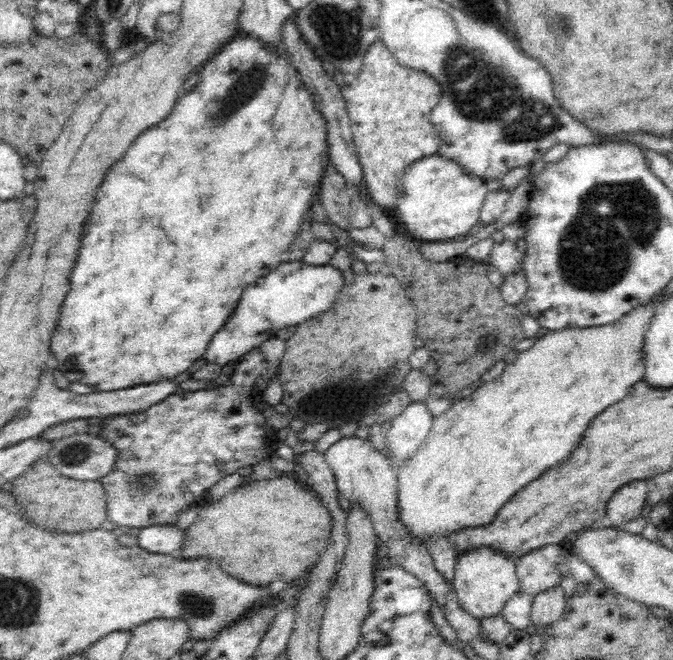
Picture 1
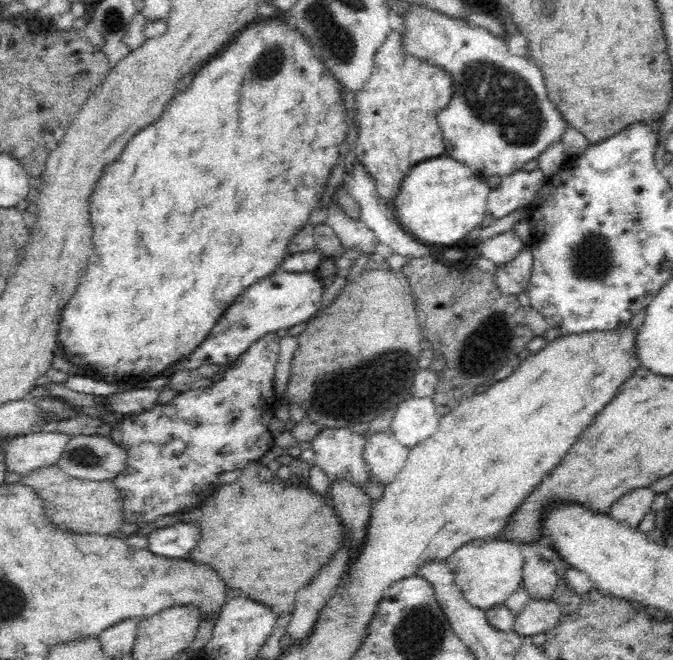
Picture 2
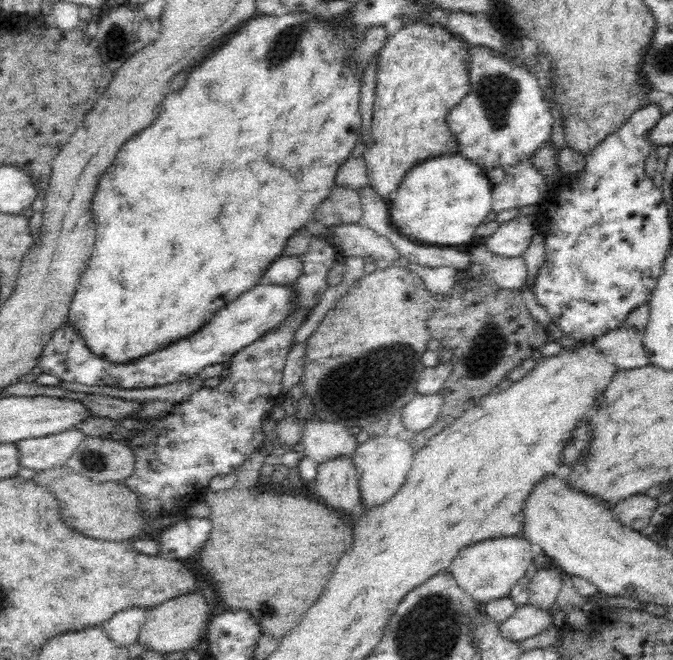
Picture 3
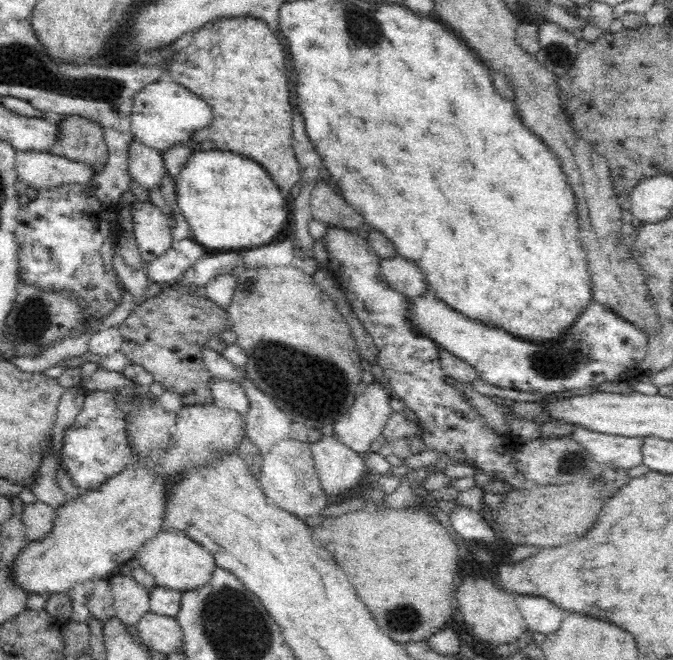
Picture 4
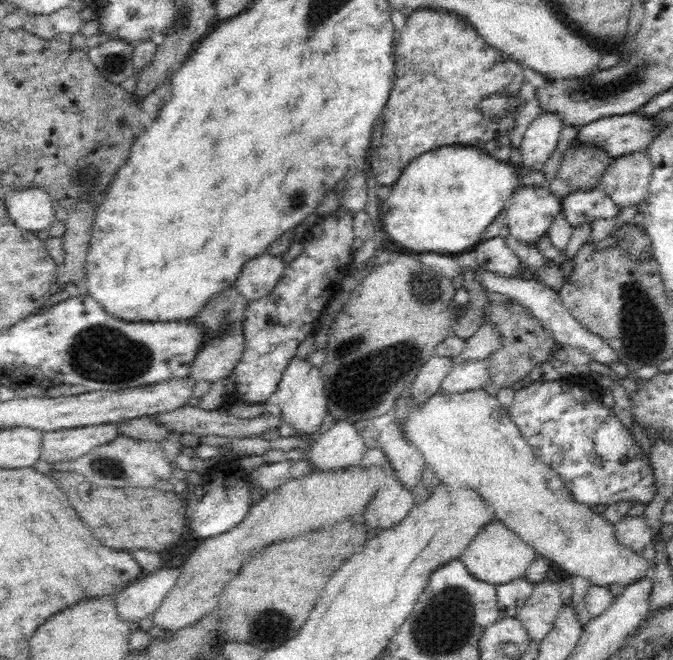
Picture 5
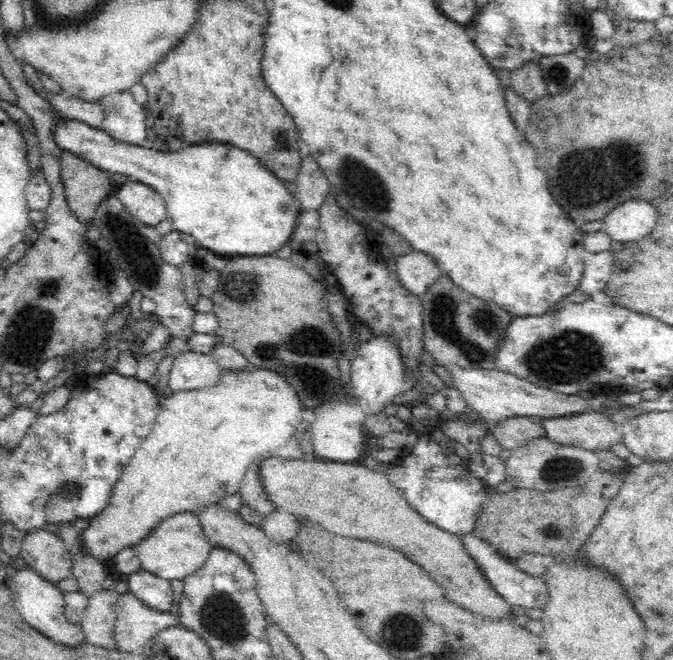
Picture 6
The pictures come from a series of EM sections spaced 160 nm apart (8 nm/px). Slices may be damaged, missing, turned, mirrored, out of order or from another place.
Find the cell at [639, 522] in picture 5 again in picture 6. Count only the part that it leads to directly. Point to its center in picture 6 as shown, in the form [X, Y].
[45, 555]

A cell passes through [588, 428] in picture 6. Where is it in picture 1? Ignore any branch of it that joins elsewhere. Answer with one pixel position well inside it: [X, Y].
[9, 464]

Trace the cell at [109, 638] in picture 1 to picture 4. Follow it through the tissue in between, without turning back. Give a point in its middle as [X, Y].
[541, 617]

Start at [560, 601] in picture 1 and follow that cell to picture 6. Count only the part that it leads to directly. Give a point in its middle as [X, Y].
[176, 650]

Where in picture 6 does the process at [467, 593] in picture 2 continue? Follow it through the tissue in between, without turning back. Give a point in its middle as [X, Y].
[176, 548]

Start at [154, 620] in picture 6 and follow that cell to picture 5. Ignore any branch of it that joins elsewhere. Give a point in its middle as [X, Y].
[539, 615]

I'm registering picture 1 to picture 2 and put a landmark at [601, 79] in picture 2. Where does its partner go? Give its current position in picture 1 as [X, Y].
[601, 79]

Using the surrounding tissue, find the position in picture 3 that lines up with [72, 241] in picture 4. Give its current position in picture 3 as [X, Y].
[600, 241]

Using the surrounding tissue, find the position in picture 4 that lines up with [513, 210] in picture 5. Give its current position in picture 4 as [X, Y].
[159, 210]

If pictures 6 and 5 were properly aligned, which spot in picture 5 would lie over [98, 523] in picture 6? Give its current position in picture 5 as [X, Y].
[574, 523]

